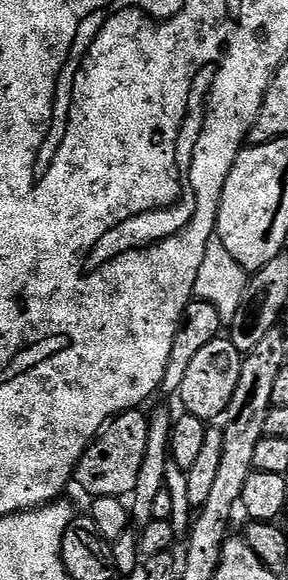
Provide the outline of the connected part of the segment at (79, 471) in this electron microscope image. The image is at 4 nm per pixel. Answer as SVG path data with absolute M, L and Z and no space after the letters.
M142 409L122 411L99 431L74 466L73 482L79 483L90 497L130 497L136 489L140 465L144 462L150 421Z

